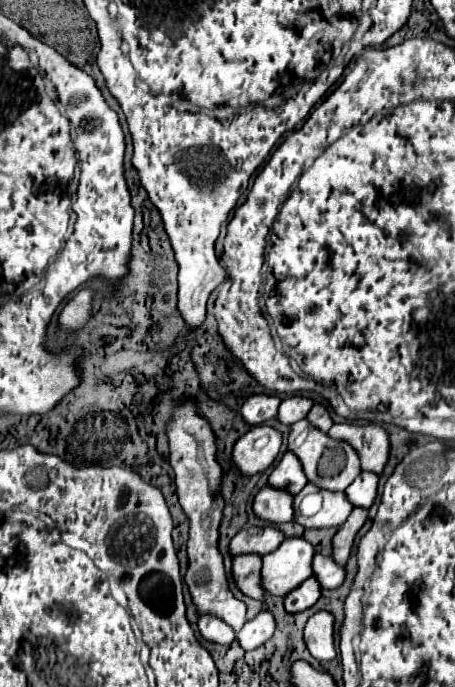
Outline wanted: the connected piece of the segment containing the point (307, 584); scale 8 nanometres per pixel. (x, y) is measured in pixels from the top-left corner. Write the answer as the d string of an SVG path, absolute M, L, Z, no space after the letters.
M309 577L307 581L303 581L299 587L295 587L293 591L285 595L283 605L287 613L299 613L299 611L309 609L319 597L321 597L321 589L319 589L317 579Z

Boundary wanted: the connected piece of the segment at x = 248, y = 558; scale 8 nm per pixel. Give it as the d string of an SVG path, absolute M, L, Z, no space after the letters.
M239 555L233 559L231 575L237 585L237 589L251 597L251 599L263 599L265 591L259 587L259 555Z

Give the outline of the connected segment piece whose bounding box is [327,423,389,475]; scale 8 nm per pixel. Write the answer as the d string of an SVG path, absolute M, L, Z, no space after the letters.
M341 423L341 425L333 425L327 431L327 435L331 439L349 443L359 455L363 471L371 471L377 475L383 471L389 457L389 435L385 433L383 427L373 423L369 425Z

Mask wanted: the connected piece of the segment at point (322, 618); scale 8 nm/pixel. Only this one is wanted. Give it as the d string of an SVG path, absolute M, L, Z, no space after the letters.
M319 611L309 617L303 629L303 639L309 653L317 661L331 661L335 659L335 629L333 629L333 615L327 611Z

